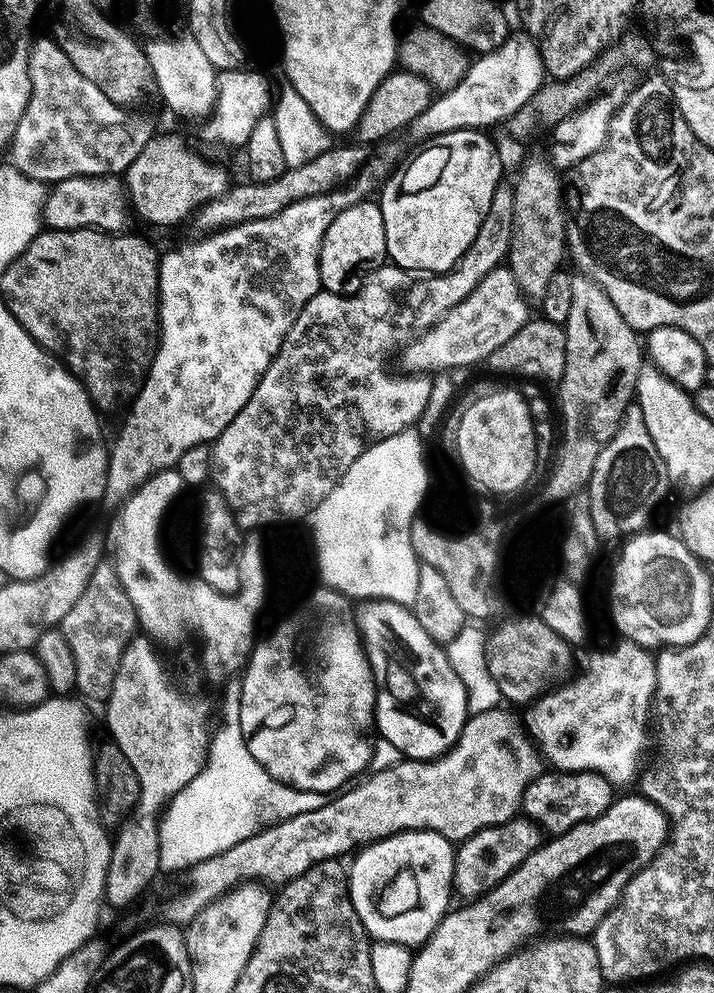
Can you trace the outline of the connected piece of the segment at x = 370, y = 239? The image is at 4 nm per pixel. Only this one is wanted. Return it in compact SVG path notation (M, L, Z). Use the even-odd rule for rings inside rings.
M375 199L359 200L354 206L342 210L329 222L320 247L320 287L339 296L350 296L360 289L365 274L373 272L385 263L386 226L382 222L382 210Z

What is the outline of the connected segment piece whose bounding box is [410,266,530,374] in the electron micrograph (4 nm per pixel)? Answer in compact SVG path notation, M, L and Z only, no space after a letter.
M501 266L490 270L490 274L486 274L486 278L482 278L482 282L478 282L478 286L474 286L474 290L470 290L470 294L465 300L455 304L437 324L423 329L411 341L411 371L416 374L435 374L448 368L476 366L479 360L480 363L487 361L491 352L498 350L498 346L510 342L510 338L514 338L514 334L518 334L518 330L522 330L522 326L528 323L530 319L528 307L530 307L529 303L520 292L509 267Z

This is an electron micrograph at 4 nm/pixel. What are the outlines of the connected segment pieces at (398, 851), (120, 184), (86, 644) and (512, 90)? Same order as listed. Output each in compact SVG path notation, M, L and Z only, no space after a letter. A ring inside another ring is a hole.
M397 832L395 836L387 836L384 840L361 847L355 856L352 868L350 864L347 869L348 896L354 902L354 910L369 937L373 941L381 940L413 950L419 949L440 925L440 920L450 908L448 899L454 896L456 852L453 841L437 832Z
M115 175L78 176L51 185L44 199L43 223L49 229L74 230L99 228L101 232L120 234L125 231L130 215L129 195L125 181Z
M101 562L94 570L86 590L82 590L82 598L70 606L70 614L66 614L62 625L66 642L70 642L70 651L74 653L74 666L78 670L76 692L81 697L107 701L122 662L122 654L138 632L136 611L116 577L113 565Z
M521 34L521 36L509 35L502 46L498 46L492 52L477 55L469 63L468 72L462 78L462 82L458 82L458 86L454 86L449 92L439 93L433 99L431 106L422 110L422 114L418 114L418 118L414 118L410 132L413 132L416 136L431 138L440 136L443 132L453 132L463 128L488 130L491 124L496 124L499 120L507 122L516 111L527 106L531 102L532 96L545 83L545 80L544 59L540 56L540 46L535 39L527 34Z

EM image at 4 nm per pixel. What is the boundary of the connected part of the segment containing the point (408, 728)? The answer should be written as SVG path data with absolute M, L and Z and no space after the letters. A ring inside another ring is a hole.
M370 599L370 618L362 618L359 611L355 613L355 618L364 654L376 680L375 731L383 739L393 743L401 757L410 760L435 760L436 757L443 756L449 748L456 745L456 739L462 734L470 715L468 688L448 661L447 651L434 638L430 638L409 605L388 599Z

